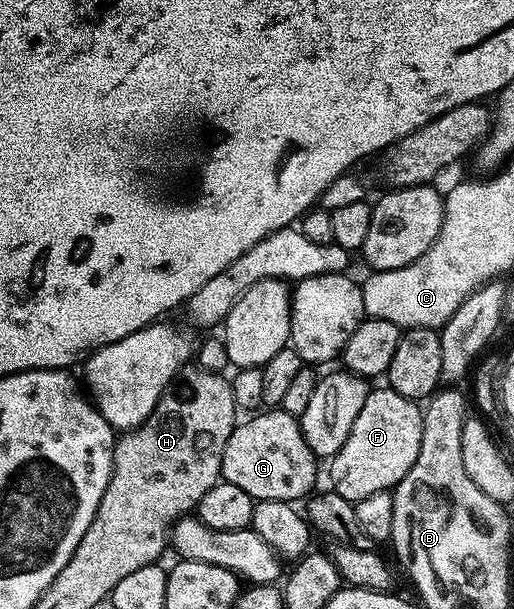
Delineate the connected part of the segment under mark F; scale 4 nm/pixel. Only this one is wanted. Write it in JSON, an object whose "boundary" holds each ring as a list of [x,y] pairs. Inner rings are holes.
{"boundary":[[[391,388],[383,389],[369,389],[366,404],[362,404],[362,412],[358,412],[350,436],[346,436],[346,444],[342,444],[339,452],[330,459],[331,489],[351,502],[366,500],[366,496],[374,496],[374,492],[392,490],[402,476],[414,468],[414,460],[418,460],[424,423],[421,407]]]}

